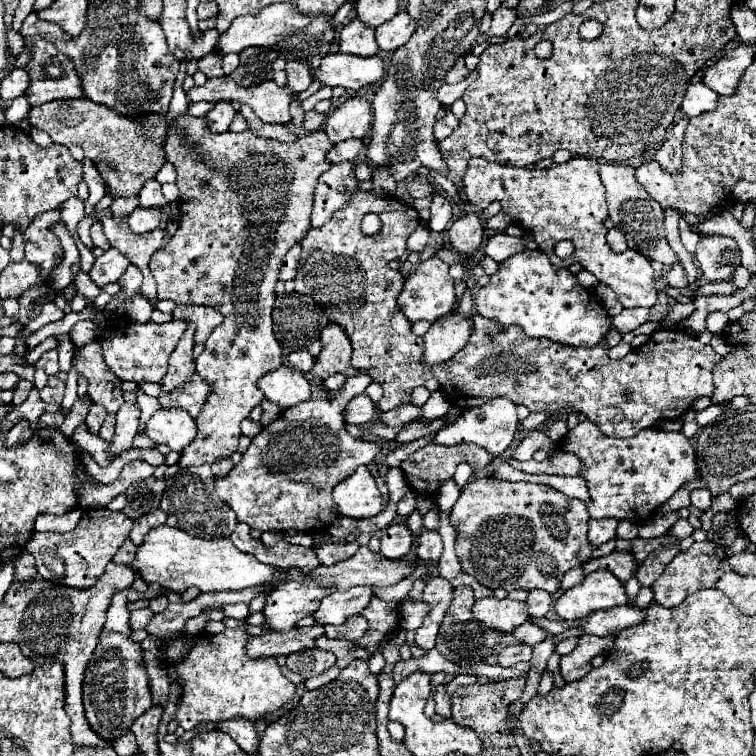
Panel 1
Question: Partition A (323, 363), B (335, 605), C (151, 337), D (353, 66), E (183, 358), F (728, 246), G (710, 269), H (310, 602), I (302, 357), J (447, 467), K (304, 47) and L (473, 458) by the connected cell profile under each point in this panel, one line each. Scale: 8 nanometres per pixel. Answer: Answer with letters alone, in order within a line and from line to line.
A
B
C
D
E
F G
H
I
J L
K

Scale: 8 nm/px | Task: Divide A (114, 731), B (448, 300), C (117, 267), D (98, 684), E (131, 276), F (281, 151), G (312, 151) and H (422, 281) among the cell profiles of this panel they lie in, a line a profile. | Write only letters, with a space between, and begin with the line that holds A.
A D
B H
C
E
F G

